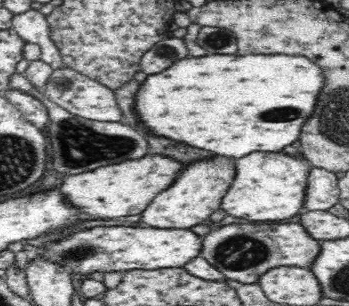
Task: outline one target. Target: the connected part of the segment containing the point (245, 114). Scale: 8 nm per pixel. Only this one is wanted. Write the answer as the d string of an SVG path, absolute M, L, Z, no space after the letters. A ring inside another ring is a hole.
M207 55L207 57L189 57L189 59L181 59L177 63L173 63L167 71L157 73L157 75L149 75L147 81L139 87L139 93L135 97L135 109L137 115L141 119L141 123L159 137L169 137L181 143L187 143L191 147L197 149L207 149L211 153L217 155L225 155L225 157L245 157L253 151L271 151L271 153L279 153L283 147L295 143L301 135L301 127L305 125L305 121L311 117L315 105L317 105L317 97L322 92L325 85L325 76L323 70L311 61L306 55Z

